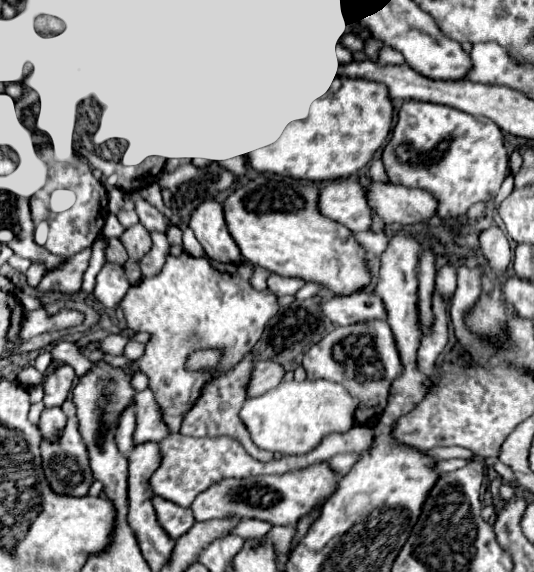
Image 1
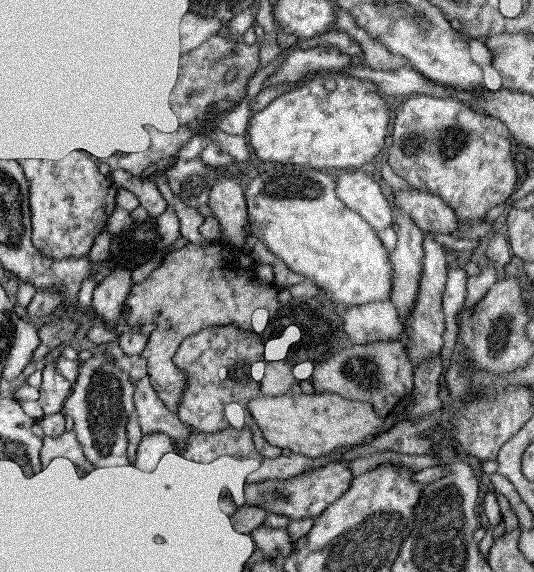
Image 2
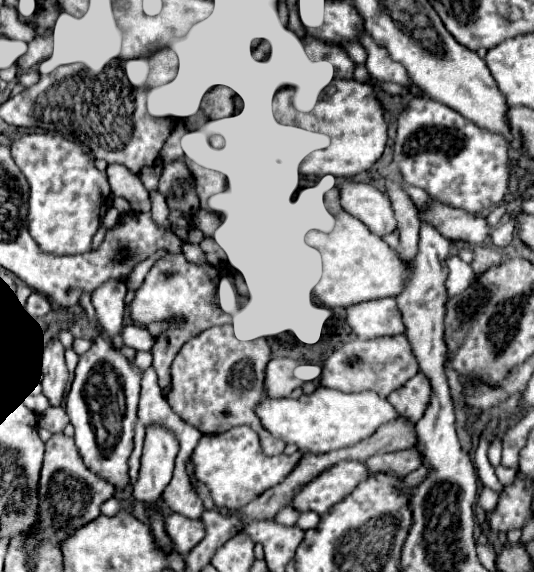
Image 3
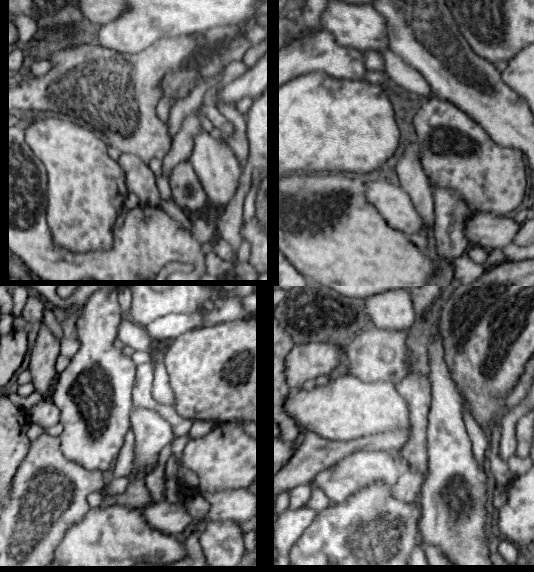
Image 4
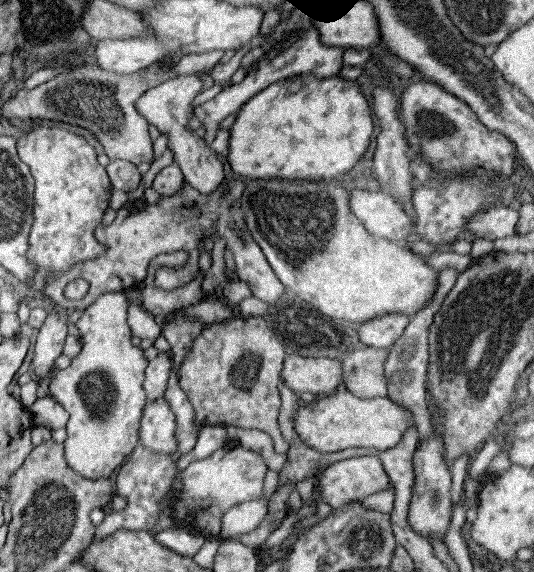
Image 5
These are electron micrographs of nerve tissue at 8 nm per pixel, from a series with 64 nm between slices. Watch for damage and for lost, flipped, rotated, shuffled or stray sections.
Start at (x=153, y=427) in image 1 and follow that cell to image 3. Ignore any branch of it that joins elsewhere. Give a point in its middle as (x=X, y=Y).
(x=154, y=409)

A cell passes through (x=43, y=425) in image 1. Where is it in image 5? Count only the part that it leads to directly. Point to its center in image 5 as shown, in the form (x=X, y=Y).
(x=46, y=414)

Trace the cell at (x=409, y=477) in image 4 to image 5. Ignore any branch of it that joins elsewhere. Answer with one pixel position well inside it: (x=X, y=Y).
(x=383, y=501)

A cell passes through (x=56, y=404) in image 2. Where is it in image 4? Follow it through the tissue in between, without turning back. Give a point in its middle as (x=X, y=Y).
(x=43, y=360)

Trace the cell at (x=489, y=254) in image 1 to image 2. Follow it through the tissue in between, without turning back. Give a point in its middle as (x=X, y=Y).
(x=499, y=252)

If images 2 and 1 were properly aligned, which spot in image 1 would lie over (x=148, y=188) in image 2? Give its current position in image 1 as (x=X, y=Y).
(x=139, y=196)

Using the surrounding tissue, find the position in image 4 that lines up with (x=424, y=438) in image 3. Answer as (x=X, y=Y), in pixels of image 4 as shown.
(x=433, y=431)

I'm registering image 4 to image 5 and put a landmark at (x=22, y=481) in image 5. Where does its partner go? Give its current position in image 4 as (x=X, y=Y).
(x=17, y=472)

